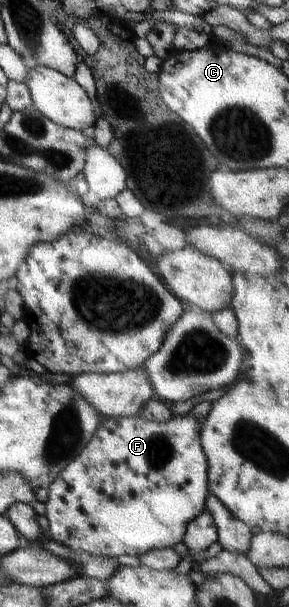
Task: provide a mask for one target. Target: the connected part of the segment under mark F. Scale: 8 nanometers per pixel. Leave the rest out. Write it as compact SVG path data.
M189 412L180 417L173 416L168 422L155 423L140 417L102 417L99 427L96 429L92 440L60 471L58 478L47 488L49 492L48 500L45 502L46 513L42 519L45 523L45 530L49 531L52 539L56 542L69 546L72 550L87 552L91 555L101 557L116 558L122 554L138 556L154 549L167 549L178 544L182 540L187 526L202 514L205 509L205 500L208 496L208 461L204 456L200 444L200 428L195 417Z

